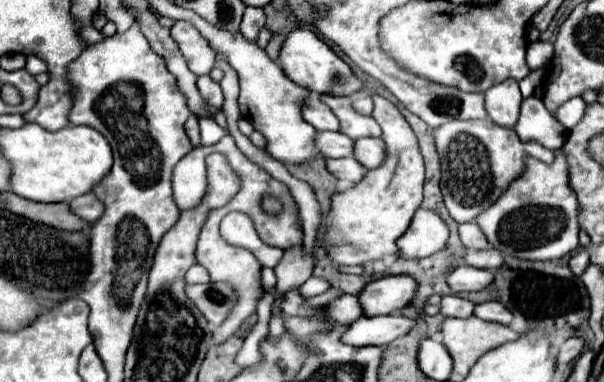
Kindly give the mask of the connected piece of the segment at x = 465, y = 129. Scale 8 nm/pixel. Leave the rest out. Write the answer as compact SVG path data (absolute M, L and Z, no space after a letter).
M491 120L449 122L435 130L435 144L441 158L441 192L445 206L455 222L473 222L477 214L493 206L503 190L525 170L525 158L537 158L545 164L553 162L555 154L537 142L521 142L515 130L501 128Z

